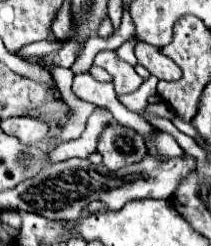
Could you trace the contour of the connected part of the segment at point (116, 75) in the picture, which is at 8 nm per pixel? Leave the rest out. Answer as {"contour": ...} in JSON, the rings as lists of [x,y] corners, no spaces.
{"contour":[[[103,50],[103,52],[99,52],[99,54],[95,56],[93,64],[105,68],[105,70],[113,76],[113,84],[115,84],[115,92],[117,92],[117,94],[135,92],[135,90],[141,86],[141,82],[143,82],[143,78],[135,72],[135,68],[129,66],[127,62],[119,60],[119,58],[113,54],[113,50]]]}

